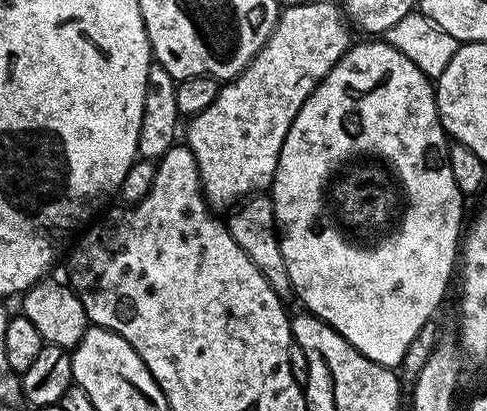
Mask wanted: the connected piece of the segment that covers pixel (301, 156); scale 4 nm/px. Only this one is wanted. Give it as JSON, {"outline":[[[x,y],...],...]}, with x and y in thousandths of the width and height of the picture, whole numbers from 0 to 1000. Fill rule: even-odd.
{"outline":[[[739,95],[686,153],[686,163],[645,212],[645,221],[620,251],[612,280],[604,280],[604,299],[595,299],[595,319],[587,319],[587,338],[579,348],[579,367],[571,377],[571,406],[554,453],[554,477],[563,523],[567,526],[567,552],[575,569],[575,599],[579,601],[579,630],[587,630],[587,659],[595,659],[595,689],[600,691],[602,715],[616,720],[616,742],[634,762],[643,762],[653,776],[667,781],[686,805],[702,813],[727,847],[741,856],[752,873],[766,876],[768,883],[813,893],[821,876],[838,859],[838,847],[846,839],[846,827],[871,800],[871,788],[895,762],[895,749],[912,732],[912,710],[920,703],[920,681],[940,645],[940,599],[949,586],[949,550],[953,538],[953,489],[955,472],[940,465],[940,445],[932,445],[932,423],[924,418],[924,377],[920,355],[924,336],[903,307],[903,282],[895,268],[895,221],[889,200],[825,124],[817,124],[807,109],[797,107],[789,95]],[[739,363],[756,363],[756,372],[789,372],[813,411],[821,411],[821,431],[830,431],[830,460],[838,460],[838,489],[846,489],[846,509],[838,509],[838,538],[821,547],[821,567],[805,577],[805,586],[789,586],[780,606],[706,606],[698,596],[698,577],[690,577],[690,557],[682,547],[665,547],[665,509],[657,509],[657,460],[665,460],[665,431],[715,382],[715,372],[739,372]]]}

